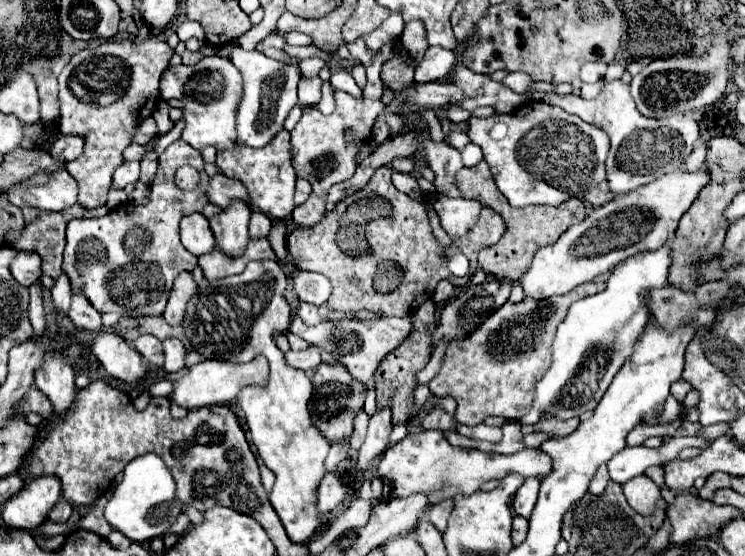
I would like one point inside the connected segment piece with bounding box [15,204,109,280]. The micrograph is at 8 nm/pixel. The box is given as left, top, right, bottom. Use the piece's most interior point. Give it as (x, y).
(45, 236)

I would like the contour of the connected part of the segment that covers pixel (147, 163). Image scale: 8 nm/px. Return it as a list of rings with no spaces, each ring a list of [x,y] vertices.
[[[149,150],[145,154],[145,158],[141,160],[141,182],[143,184],[151,184],[153,182],[153,176],[155,176],[155,170],[157,170],[157,154],[153,150]]]

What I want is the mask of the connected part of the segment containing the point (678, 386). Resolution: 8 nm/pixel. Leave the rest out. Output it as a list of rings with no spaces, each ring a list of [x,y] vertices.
[[[677,380],[677,382],[673,382],[671,384],[671,396],[681,404],[683,402],[683,398],[685,398],[685,394],[691,390],[691,384],[687,384],[685,380]]]

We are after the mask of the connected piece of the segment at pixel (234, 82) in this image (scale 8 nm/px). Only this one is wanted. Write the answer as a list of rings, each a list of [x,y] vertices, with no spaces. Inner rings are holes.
[[[203,58],[195,66],[169,66],[163,72],[161,80],[161,96],[163,98],[181,98],[183,100],[183,140],[191,144],[195,150],[203,150],[207,146],[215,146],[217,150],[229,150],[237,144],[235,130],[235,112],[241,102],[243,78],[241,72],[227,58]]]

